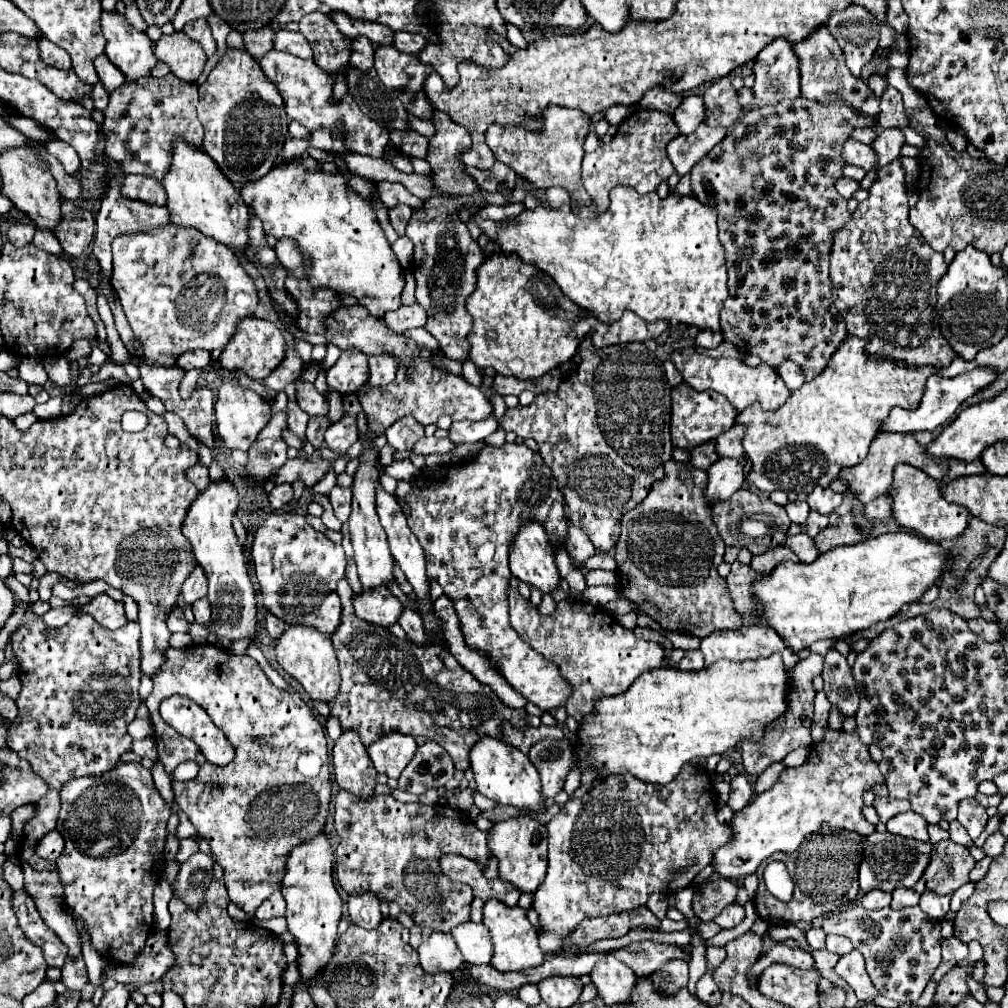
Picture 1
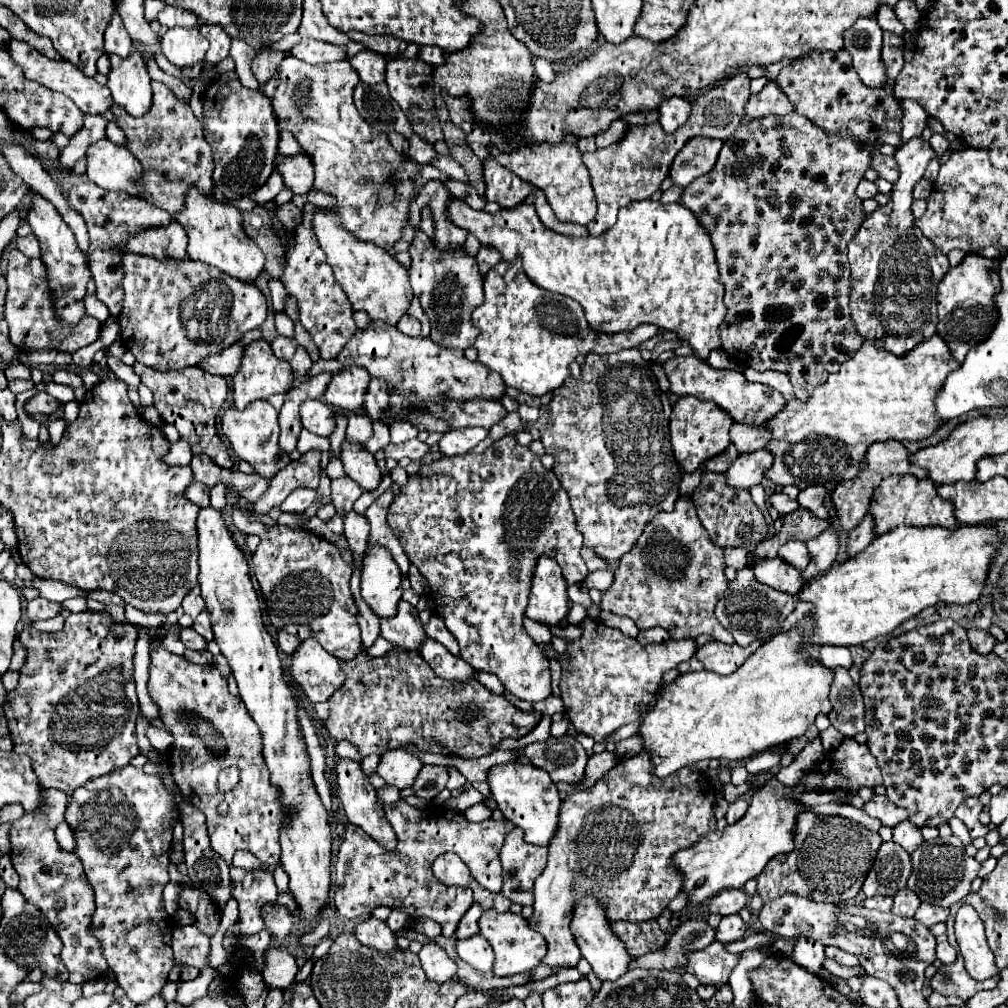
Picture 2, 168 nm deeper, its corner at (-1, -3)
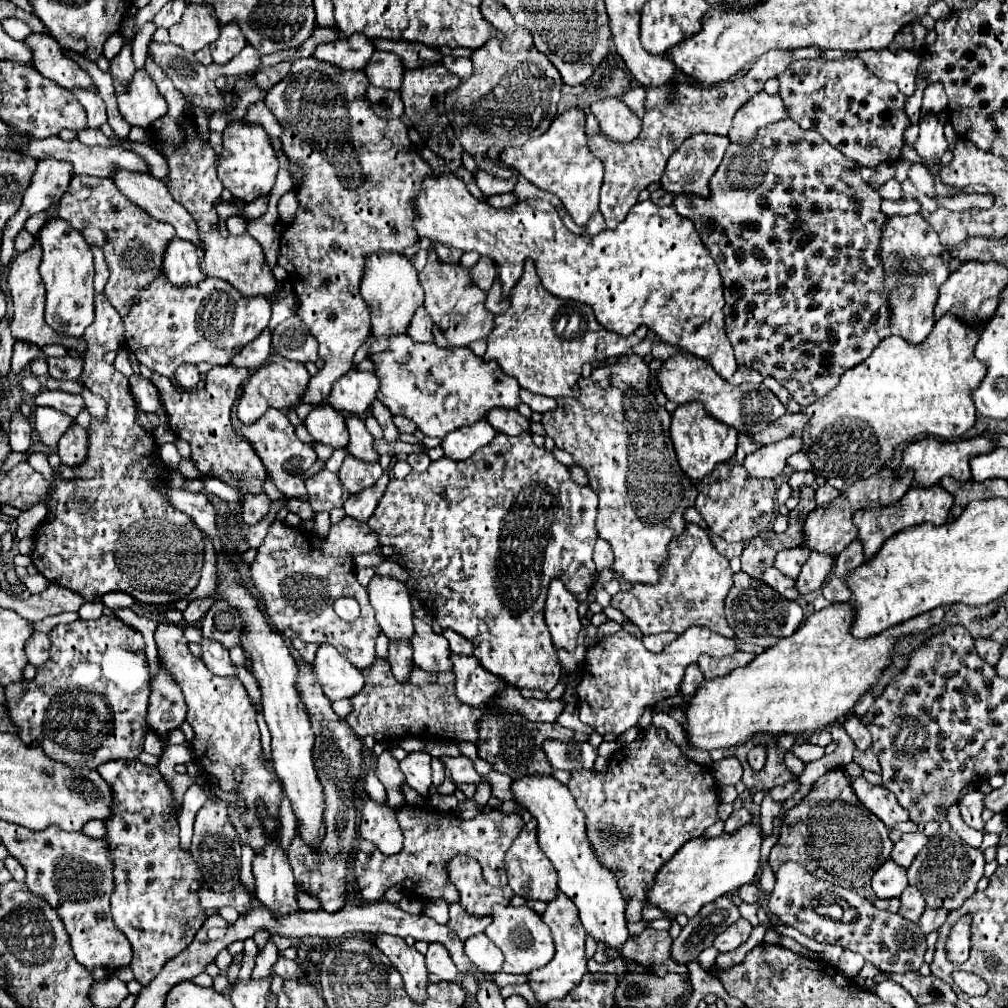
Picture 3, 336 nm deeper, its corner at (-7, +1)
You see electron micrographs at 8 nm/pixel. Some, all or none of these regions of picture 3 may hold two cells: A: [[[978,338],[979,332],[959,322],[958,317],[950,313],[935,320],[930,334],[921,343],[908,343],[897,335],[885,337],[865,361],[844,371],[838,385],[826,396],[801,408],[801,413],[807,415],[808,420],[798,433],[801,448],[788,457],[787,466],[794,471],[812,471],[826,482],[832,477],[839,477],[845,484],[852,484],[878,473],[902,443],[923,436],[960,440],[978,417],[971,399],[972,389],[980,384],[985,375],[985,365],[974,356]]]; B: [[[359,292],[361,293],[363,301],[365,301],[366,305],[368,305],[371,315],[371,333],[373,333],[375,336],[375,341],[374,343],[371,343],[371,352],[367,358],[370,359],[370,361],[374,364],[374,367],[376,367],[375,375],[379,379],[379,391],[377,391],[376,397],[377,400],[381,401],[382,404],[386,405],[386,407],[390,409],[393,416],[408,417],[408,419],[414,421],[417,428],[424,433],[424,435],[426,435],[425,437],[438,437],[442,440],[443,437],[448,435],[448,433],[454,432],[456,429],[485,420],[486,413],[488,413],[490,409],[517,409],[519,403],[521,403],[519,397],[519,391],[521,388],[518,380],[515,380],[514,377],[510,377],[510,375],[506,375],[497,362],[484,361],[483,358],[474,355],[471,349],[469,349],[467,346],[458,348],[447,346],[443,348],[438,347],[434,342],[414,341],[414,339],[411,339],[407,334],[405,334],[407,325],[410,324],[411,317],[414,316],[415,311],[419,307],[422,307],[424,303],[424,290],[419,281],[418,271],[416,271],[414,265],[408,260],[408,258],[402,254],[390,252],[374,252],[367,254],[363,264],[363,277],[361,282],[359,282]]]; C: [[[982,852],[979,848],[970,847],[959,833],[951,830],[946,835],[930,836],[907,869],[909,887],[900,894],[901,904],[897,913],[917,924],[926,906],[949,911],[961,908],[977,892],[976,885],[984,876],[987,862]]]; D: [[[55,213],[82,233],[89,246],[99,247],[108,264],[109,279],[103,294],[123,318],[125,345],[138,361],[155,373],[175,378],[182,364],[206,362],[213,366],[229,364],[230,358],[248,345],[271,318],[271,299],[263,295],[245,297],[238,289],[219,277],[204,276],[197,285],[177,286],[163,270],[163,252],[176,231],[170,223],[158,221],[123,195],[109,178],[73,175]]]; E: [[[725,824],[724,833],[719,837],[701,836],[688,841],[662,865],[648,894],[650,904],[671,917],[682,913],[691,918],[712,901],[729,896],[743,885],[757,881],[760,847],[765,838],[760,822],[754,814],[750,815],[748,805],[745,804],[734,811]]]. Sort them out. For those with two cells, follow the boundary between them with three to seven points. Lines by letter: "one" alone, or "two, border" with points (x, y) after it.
A: one
B: two, border (404, 334), (392, 334), (388, 338), (384, 349), (370, 353)
C: two, border (909, 886), (913, 885), (917, 889), (923, 896), (926, 905)
D: two, border (162, 270), (138, 292), (137, 300), (123, 318)
E: two, border (754, 815), (747, 823), (734, 831), (724, 832)

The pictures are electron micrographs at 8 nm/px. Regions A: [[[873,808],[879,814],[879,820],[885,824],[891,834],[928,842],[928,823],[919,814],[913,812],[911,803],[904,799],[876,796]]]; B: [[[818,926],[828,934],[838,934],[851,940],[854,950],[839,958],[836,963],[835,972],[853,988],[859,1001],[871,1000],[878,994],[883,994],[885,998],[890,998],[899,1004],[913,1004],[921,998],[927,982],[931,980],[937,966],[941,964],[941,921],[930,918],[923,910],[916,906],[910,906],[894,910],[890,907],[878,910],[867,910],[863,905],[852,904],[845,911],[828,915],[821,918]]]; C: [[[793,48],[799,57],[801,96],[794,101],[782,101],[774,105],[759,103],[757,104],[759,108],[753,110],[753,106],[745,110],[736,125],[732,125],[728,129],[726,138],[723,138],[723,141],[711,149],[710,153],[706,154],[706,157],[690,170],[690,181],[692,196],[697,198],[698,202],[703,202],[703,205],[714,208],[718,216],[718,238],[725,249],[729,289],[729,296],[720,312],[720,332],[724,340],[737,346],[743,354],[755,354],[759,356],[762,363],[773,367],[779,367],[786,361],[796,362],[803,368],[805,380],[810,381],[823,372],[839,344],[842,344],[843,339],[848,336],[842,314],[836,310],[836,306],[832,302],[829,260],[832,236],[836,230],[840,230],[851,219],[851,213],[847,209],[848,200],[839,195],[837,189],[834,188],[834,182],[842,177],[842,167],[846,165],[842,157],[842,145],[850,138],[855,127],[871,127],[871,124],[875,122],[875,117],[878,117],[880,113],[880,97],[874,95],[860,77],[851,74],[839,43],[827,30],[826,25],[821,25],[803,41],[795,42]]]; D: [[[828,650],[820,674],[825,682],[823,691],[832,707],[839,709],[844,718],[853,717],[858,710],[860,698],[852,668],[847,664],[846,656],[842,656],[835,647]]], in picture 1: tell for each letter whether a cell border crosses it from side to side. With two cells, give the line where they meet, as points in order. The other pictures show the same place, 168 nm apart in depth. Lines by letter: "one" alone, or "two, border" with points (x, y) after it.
A: two, border (911, 810), (908, 809), (898, 813), (886, 825)
B: two, border (854, 949), (861, 954), (865, 962), (866, 974), (878, 993)
C: two, border (801, 96), (803, 95), (822, 102), (837, 96), (857, 113), (874, 117)
D: one

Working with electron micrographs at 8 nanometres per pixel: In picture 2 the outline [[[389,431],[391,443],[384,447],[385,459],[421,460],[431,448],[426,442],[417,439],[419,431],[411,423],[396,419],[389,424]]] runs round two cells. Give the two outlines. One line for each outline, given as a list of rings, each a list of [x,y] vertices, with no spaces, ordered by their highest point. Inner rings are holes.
[[[397,419],[389,424],[389,431],[392,444],[405,443],[410,439],[416,439],[419,434],[419,431],[411,423]]]
[[[410,439],[405,443],[392,444],[392,442],[384,447],[385,459],[401,459],[409,460],[421,460],[426,453],[429,452],[431,446],[427,445],[426,442],[419,441],[416,439]]]

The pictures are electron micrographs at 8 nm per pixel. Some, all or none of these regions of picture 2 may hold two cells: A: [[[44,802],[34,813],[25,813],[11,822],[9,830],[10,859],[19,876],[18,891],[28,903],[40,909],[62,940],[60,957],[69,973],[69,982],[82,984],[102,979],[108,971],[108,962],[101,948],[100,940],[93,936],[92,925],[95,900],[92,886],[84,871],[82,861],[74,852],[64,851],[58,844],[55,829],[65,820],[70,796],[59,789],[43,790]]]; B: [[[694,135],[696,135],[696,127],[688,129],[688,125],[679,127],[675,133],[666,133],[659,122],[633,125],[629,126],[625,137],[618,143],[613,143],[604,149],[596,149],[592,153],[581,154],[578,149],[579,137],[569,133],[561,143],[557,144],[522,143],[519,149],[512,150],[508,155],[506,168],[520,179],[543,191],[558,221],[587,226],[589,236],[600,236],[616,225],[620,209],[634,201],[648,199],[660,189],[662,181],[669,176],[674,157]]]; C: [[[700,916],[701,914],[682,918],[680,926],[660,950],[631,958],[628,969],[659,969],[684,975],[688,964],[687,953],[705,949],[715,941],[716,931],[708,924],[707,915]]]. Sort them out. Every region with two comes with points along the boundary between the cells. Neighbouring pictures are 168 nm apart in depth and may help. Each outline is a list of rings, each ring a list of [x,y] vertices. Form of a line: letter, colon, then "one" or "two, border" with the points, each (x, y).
A: one
B: two, border (582, 154), (581, 160), (589, 174), (596, 201), (595, 215), (587, 225)
C: one

